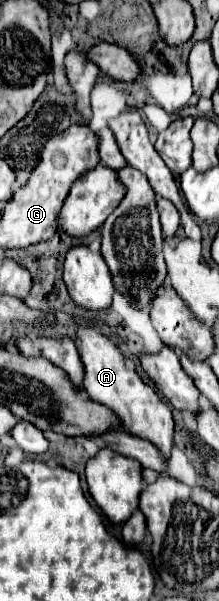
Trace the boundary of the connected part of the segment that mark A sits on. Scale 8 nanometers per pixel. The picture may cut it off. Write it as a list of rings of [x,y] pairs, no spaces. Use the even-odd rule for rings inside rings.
[[[86,325],[78,327],[76,331],[76,347],[84,363],[84,389],[88,391],[90,399],[112,409],[120,417],[122,427],[126,431],[152,441],[160,449],[160,453],[164,453],[164,457],[170,457],[172,433],[174,433],[172,411],[156,395],[156,391],[142,381],[136,369],[126,367],[126,359],[118,349],[118,345],[110,337],[102,335],[98,327]]]

